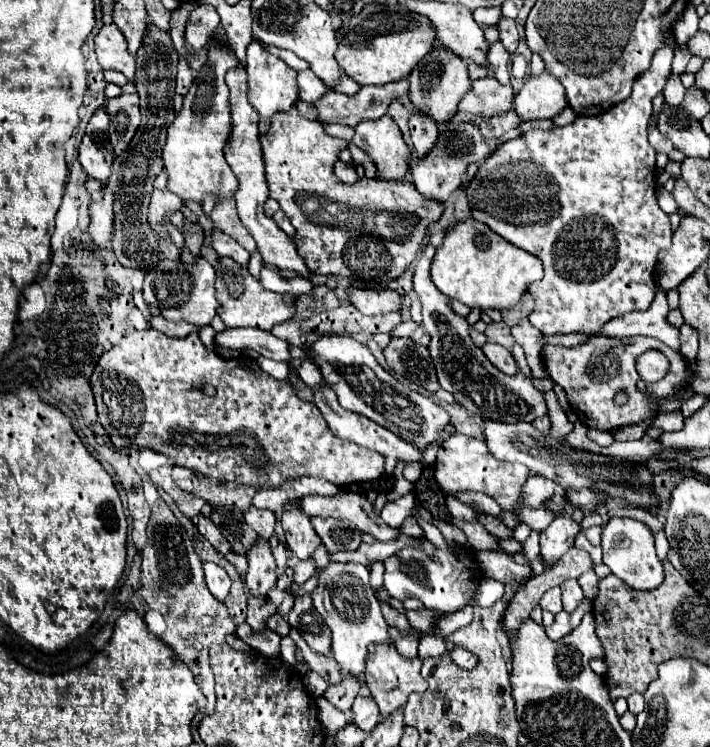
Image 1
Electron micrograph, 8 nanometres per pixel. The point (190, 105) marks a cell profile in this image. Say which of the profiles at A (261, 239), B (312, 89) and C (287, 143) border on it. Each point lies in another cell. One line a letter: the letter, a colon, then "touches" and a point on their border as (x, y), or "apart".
A: touches (231, 129)
B: apart
C: apart

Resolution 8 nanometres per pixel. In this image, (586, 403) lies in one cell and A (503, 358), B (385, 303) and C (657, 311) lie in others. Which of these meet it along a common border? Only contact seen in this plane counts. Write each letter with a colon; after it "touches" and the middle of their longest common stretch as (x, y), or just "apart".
A: apart
B: apart
C: touches (671, 347)

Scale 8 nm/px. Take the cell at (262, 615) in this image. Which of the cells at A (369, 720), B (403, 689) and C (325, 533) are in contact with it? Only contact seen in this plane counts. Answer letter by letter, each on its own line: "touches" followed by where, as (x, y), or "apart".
A: apart
B: apart
C: apart

